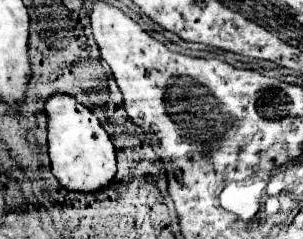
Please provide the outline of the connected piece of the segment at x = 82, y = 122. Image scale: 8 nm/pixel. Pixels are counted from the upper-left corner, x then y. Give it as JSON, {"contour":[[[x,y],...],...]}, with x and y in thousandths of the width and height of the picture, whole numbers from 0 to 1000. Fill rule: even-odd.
{"contour":[[[178,389],[145,423],[158,490],[158,649],[172,724],[211,791],[231,799],[323,799],[350,782],[383,724],[383,623],[330,523],[304,456],[264,439],[251,406]]]}

